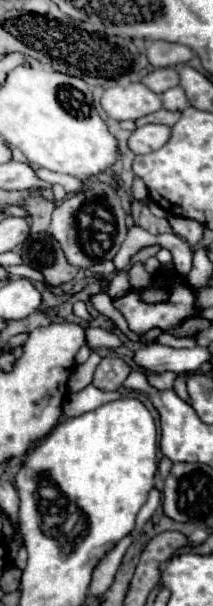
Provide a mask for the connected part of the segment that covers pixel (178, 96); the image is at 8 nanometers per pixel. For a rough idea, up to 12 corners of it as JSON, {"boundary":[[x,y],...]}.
{"boundary":[[180,86],[162,94],[166,110],[182,110],[188,106]]}

